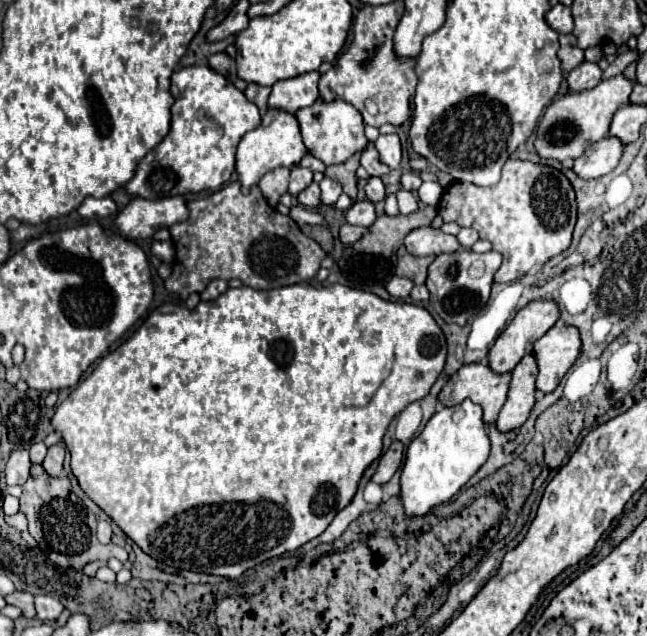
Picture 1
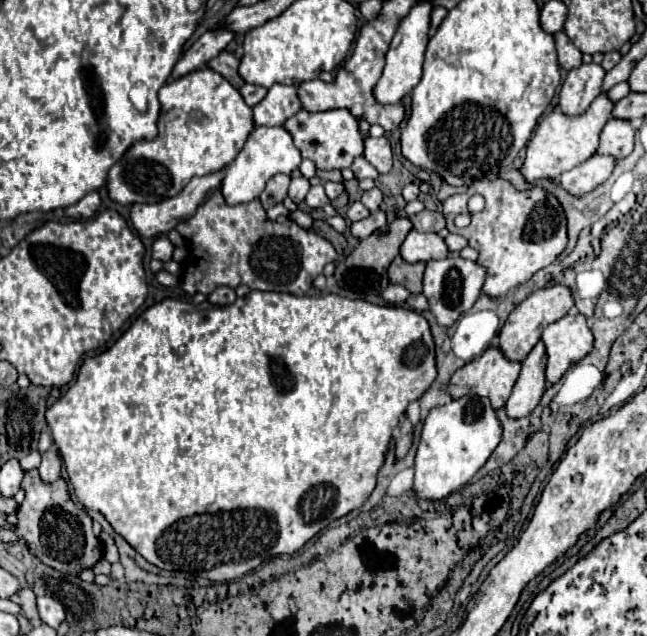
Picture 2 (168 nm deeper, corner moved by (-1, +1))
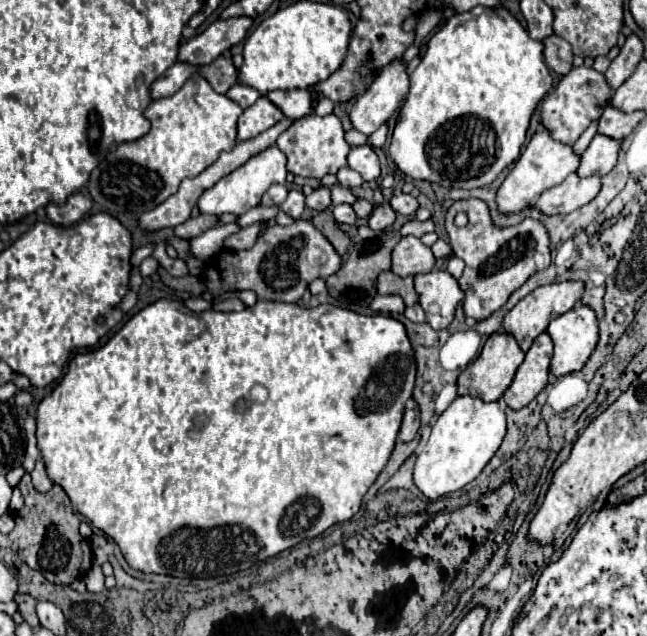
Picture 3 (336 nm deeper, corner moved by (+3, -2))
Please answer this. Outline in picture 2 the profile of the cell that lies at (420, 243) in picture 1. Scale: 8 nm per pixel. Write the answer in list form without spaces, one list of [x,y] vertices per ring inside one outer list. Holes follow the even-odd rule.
[[[411,230],[401,244],[401,258],[405,262],[429,262],[429,260],[443,260],[449,256],[449,250],[445,246],[445,240],[437,234],[429,232],[417,232]]]

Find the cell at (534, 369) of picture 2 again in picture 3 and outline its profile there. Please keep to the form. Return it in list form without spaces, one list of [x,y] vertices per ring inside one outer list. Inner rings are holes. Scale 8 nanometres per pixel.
[[[541,333],[535,339],[533,347],[525,353],[525,361],[519,365],[513,383],[503,393],[503,401],[511,409],[523,409],[545,389],[549,379],[551,355],[553,355],[551,337],[547,333]]]

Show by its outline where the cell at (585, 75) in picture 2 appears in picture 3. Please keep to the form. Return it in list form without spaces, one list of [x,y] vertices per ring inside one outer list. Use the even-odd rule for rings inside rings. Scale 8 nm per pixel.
[[[573,67],[559,85],[543,99],[541,123],[551,131],[551,137],[563,143],[575,143],[579,135],[589,127],[593,119],[599,119],[603,109],[609,105],[609,85],[603,73],[589,67]]]

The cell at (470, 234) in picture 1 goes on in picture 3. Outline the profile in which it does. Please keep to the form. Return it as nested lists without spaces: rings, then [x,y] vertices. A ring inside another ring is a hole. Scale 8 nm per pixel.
[[[437,239],[435,245],[431,247],[431,251],[433,251],[433,255],[435,255],[437,259],[447,259],[447,257],[453,253],[449,241],[443,241],[443,239]]]

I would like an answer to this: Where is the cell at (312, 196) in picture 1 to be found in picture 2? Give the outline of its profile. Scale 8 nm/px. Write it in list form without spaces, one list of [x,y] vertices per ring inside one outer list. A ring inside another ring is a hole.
[[[323,184],[313,186],[313,188],[309,190],[307,198],[305,198],[305,204],[307,204],[309,208],[323,208],[327,202],[329,202],[329,198],[327,198],[327,194],[325,194]]]

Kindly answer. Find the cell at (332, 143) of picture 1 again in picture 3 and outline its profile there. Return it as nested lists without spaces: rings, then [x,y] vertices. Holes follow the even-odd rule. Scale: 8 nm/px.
[[[307,115],[289,125],[279,137],[277,137],[279,149],[287,155],[287,169],[293,171],[293,175],[301,177],[317,177],[321,179],[327,173],[337,173],[341,167],[347,165],[347,155],[351,151],[349,143],[345,141],[345,131],[341,125],[341,119],[337,115]]]

